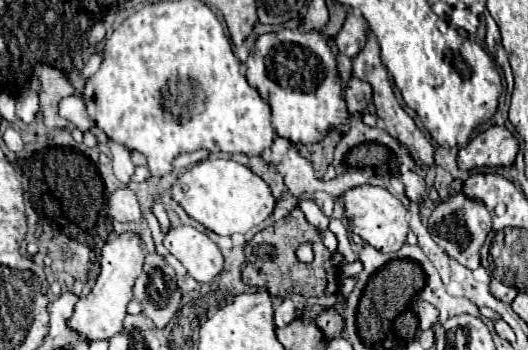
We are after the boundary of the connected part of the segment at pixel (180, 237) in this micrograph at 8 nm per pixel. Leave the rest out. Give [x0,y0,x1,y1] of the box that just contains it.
[162,226,224,282]

